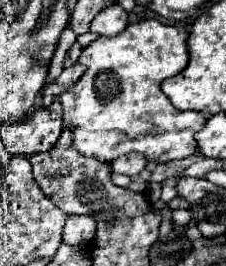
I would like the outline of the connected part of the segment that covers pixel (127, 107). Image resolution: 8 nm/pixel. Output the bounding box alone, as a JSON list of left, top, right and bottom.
[60,19,208,163]

